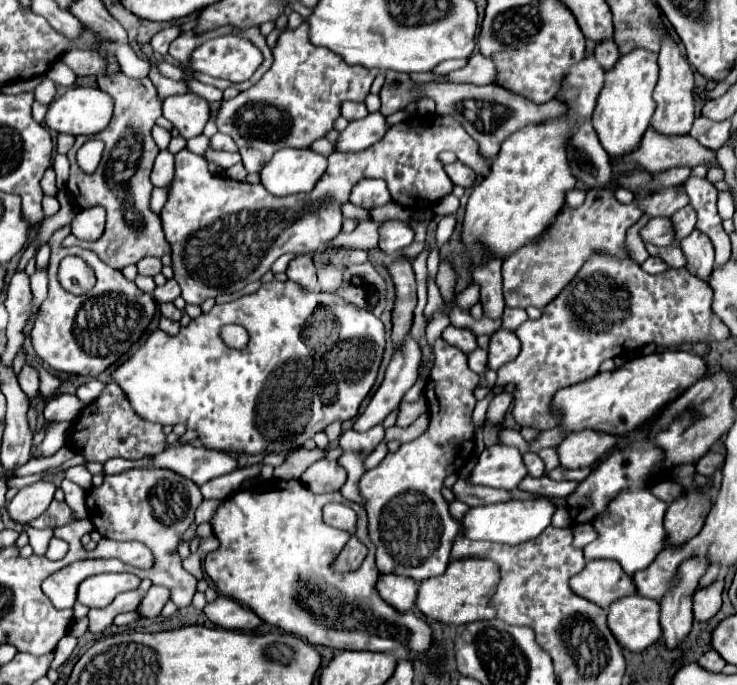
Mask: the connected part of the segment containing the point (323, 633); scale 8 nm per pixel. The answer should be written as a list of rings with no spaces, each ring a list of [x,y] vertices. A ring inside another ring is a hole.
[[[271,478],[263,484],[255,484],[249,490],[239,490],[227,498],[211,518],[213,534],[221,546],[207,554],[203,560],[203,570],[215,582],[219,590],[219,576],[223,594],[249,606],[263,622],[277,626],[285,632],[305,638],[309,644],[323,644],[337,650],[369,650],[369,652],[395,652],[399,646],[405,646],[413,652],[427,652],[431,648],[431,628],[425,620],[417,618],[411,610],[399,614],[375,594],[375,578],[379,576],[375,568],[375,546],[367,536],[367,514],[361,504],[345,500],[339,492],[331,494],[313,494],[299,480],[277,480]],[[327,502],[341,502],[355,510],[357,524],[355,536],[369,548],[367,558],[363,560],[357,572],[339,574],[331,570],[333,558],[341,552],[345,542],[351,538],[347,530],[327,526],[321,518],[321,508]],[[249,560],[255,560],[255,568],[249,566]]]

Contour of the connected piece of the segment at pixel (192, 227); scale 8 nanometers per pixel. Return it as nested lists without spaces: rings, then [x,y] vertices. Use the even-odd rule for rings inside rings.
[[[415,114],[405,122],[399,122],[387,130],[387,134],[363,152],[333,152],[329,156],[329,168],[315,188],[307,194],[291,194],[277,198],[267,192],[263,184],[251,184],[247,180],[237,182],[227,176],[213,176],[207,170],[203,156],[197,156],[189,150],[175,154],[175,178],[171,182],[169,200],[161,210],[161,222],[165,238],[173,248],[173,272],[175,280],[181,286],[181,296],[187,304],[201,306],[207,298],[217,298],[219,294],[239,292],[249,282],[261,280],[265,272],[271,270],[273,262],[283,254],[309,254],[341,232],[343,214],[341,206],[349,202],[351,188],[363,178],[381,178],[387,182],[393,202],[413,210],[413,208],[433,208],[441,198],[451,194],[453,182],[443,170],[439,160],[441,152],[453,152],[463,164],[473,168],[479,176],[487,176],[491,170],[491,160],[479,154],[479,144],[463,130],[463,126],[453,116],[441,114]]]

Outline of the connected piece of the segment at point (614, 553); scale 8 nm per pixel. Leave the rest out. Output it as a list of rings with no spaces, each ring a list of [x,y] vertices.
[[[649,490],[625,492],[615,498],[615,502],[599,514],[591,524],[597,532],[597,538],[583,548],[585,560],[615,560],[621,568],[633,576],[637,570],[647,568],[655,556],[663,550],[665,542],[665,528],[663,528],[663,514],[667,504],[655,498]]]

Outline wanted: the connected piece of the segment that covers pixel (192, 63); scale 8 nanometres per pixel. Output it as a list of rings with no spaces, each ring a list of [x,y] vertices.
[[[225,34],[213,40],[207,40],[205,44],[201,44],[199,48],[195,48],[195,52],[189,58],[189,64],[183,66],[183,80],[195,80],[195,74],[207,74],[213,78],[225,78],[229,82],[245,82],[253,76],[253,72],[257,70],[257,66],[263,62],[261,52],[247,40],[235,34]]]

